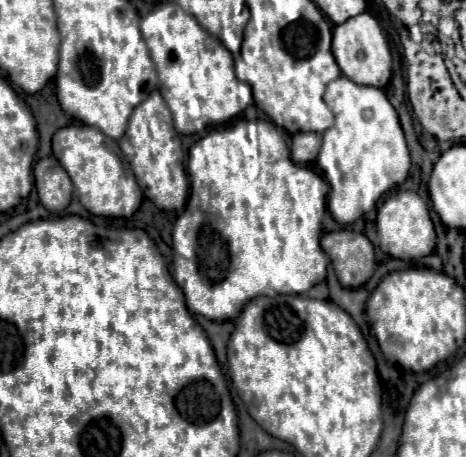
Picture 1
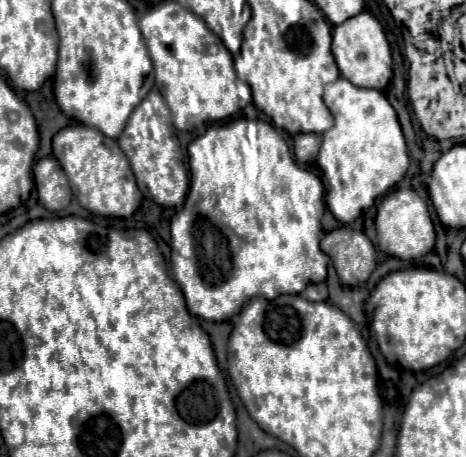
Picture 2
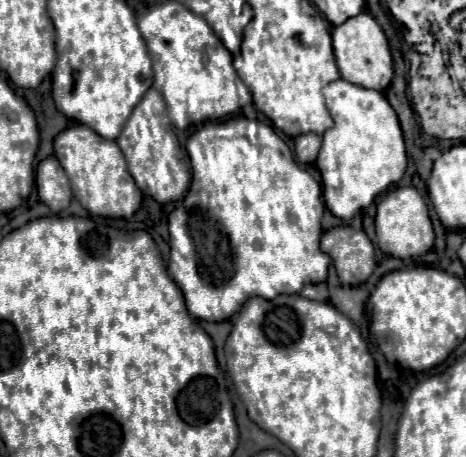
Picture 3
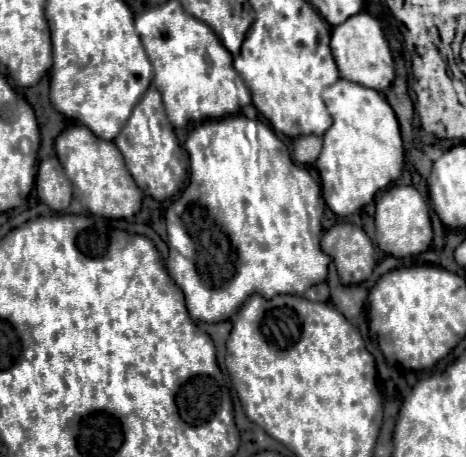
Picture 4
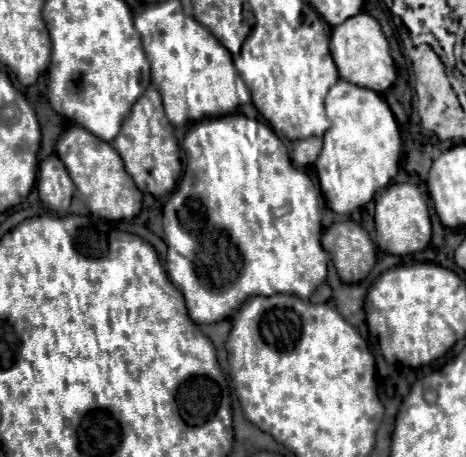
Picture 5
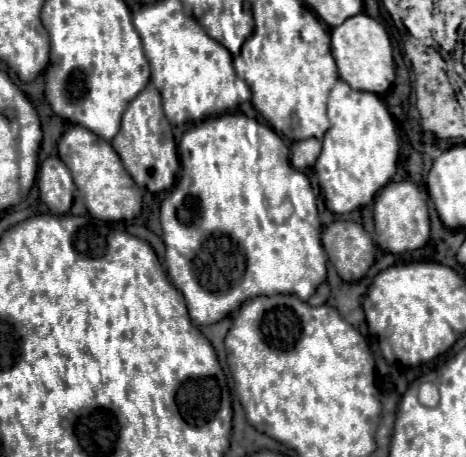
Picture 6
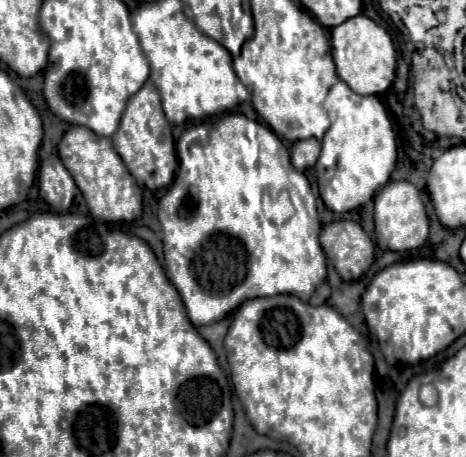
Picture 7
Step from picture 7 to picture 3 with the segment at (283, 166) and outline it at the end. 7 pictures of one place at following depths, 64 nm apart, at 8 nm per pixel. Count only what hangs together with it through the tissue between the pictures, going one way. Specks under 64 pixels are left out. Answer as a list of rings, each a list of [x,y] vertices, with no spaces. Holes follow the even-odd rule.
[[[234,116],[234,118],[222,120],[222,122],[208,122],[208,124],[204,124],[204,128],[200,132],[190,136],[190,140],[186,142],[186,150],[188,150],[190,164],[192,164],[192,184],[190,184],[190,190],[188,190],[184,202],[174,212],[170,212],[170,216],[168,216],[168,228],[170,228],[170,264],[168,264],[168,272],[174,278],[174,282],[182,288],[188,312],[194,318],[198,318],[198,320],[202,318],[202,320],[208,320],[208,322],[222,322],[222,320],[228,320],[232,314],[236,314],[242,308],[242,304],[252,296],[272,300],[274,296],[280,296],[280,294],[298,294],[306,284],[326,280],[330,256],[324,254],[320,250],[320,244],[318,244],[320,236],[322,236],[320,220],[322,220],[322,214],[324,214],[322,188],[306,170],[302,170],[294,162],[290,148],[274,132],[274,128],[270,124],[264,124],[260,120],[248,120],[246,116]]]

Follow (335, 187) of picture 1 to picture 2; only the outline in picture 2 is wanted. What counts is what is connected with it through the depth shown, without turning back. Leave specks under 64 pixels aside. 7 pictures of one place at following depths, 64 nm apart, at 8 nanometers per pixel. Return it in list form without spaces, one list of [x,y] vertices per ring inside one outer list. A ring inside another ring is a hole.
[[[338,78],[324,88],[324,104],[334,116],[334,126],[324,132],[318,166],[326,184],[326,204],[336,220],[348,224],[376,204],[394,184],[398,184],[408,166],[408,148],[396,110],[380,90],[360,88]]]

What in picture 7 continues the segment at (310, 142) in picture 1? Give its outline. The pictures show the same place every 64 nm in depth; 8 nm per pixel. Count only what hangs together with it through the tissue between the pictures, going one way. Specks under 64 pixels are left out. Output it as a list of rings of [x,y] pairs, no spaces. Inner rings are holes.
[[[316,138],[298,140],[292,144],[292,164],[296,170],[304,172],[316,164],[320,156],[320,142]]]

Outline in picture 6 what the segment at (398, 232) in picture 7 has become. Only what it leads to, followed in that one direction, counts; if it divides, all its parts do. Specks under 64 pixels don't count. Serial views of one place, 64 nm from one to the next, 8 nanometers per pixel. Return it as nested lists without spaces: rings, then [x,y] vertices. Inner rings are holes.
[[[412,182],[386,184],[376,196],[374,224],[376,224],[376,244],[386,252],[402,254],[422,248],[430,238],[430,218],[428,218],[428,206],[418,186]]]

